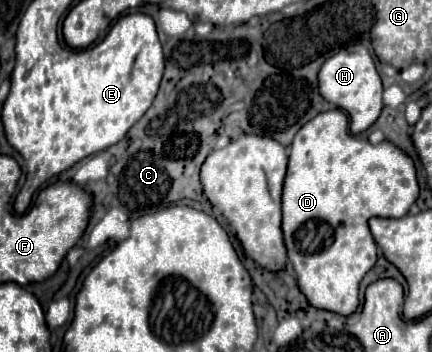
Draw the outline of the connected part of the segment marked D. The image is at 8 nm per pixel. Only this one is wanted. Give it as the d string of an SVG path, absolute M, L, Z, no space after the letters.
M340 109L308 121L290 145L281 208L288 259L310 305L344 317L352 315L358 309L358 285L378 259L368 219L404 217L416 199L414 161L394 143L372 144L366 134L350 133L348 116Z

